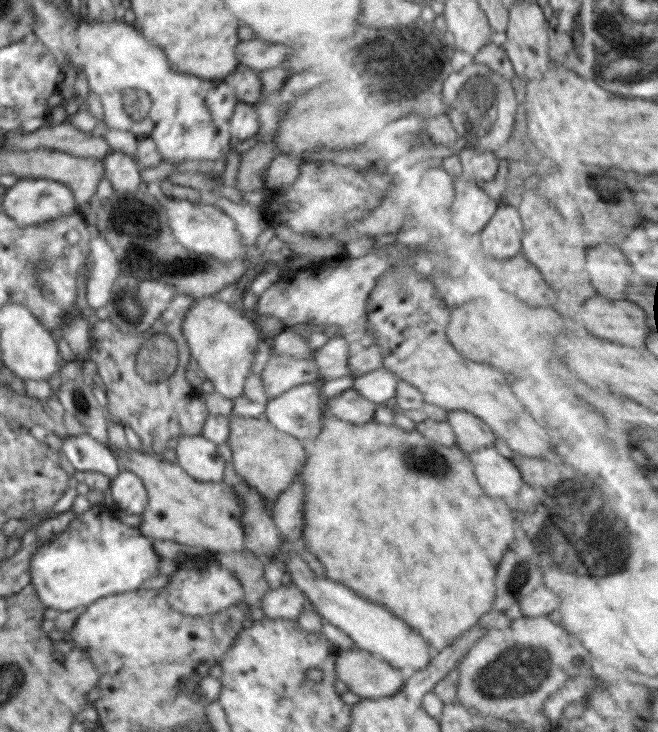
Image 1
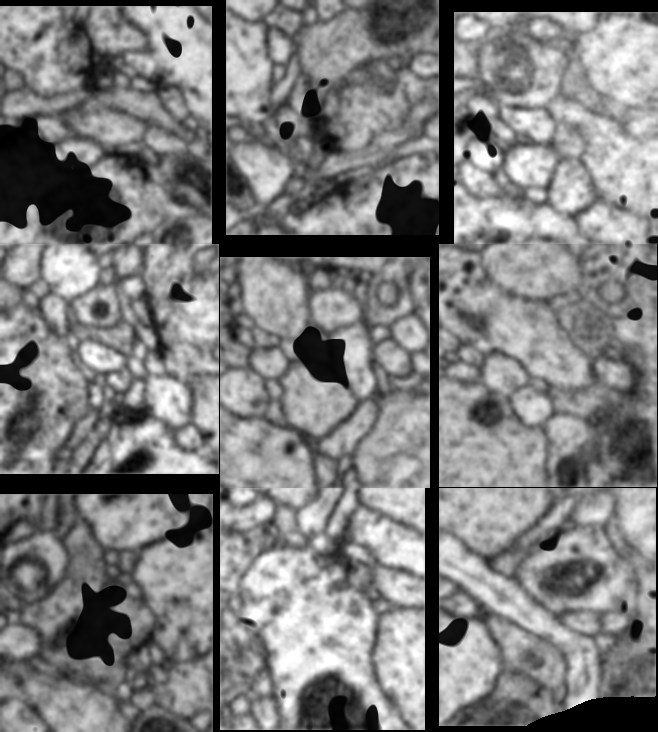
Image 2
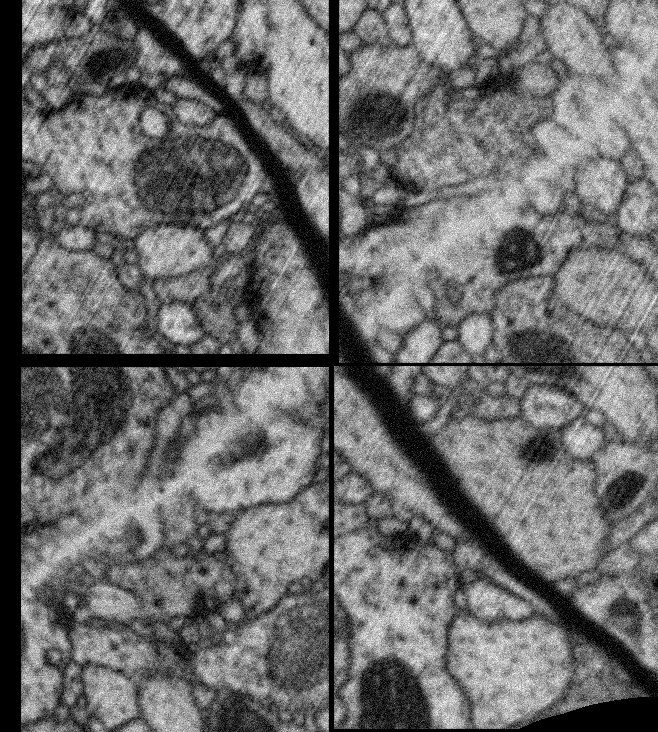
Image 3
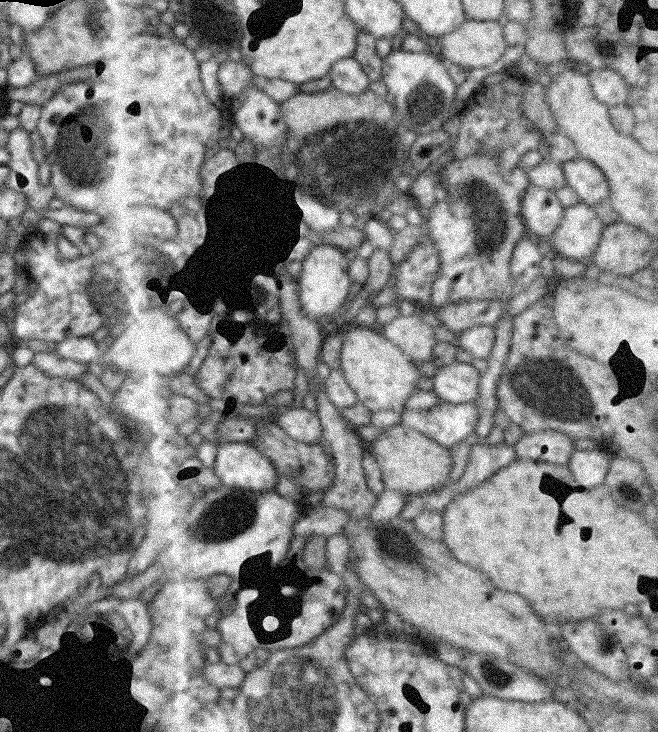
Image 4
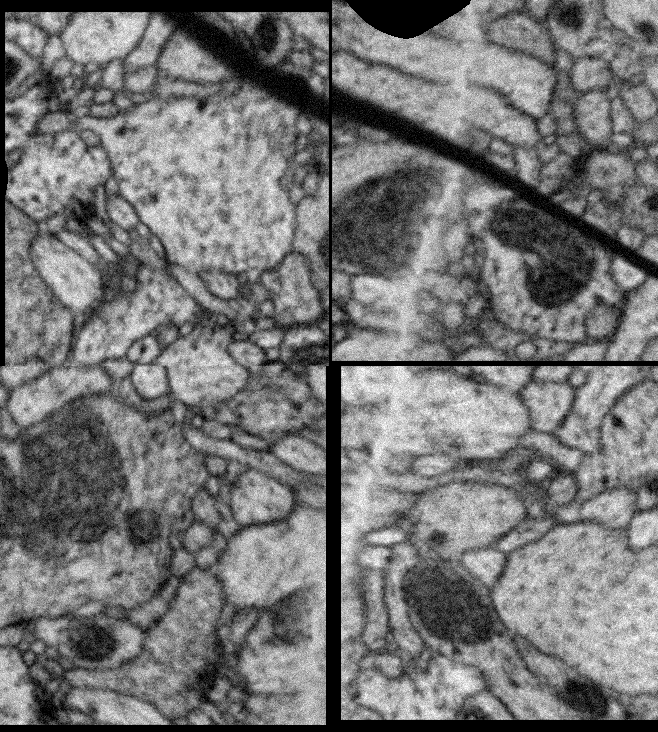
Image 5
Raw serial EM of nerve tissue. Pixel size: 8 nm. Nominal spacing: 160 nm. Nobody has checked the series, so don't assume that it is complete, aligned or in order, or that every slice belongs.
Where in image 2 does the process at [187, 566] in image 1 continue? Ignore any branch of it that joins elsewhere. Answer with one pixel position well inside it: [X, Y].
[262, 511]

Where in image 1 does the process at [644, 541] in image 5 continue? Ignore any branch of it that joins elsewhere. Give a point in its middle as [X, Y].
[498, 477]

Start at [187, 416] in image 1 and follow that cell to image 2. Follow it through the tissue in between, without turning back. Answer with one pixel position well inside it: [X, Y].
[191, 311]

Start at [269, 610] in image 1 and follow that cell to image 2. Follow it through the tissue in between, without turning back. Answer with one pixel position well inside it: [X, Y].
[312, 521]

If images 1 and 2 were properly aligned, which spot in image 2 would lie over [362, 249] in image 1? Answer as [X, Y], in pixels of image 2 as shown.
[380, 170]

